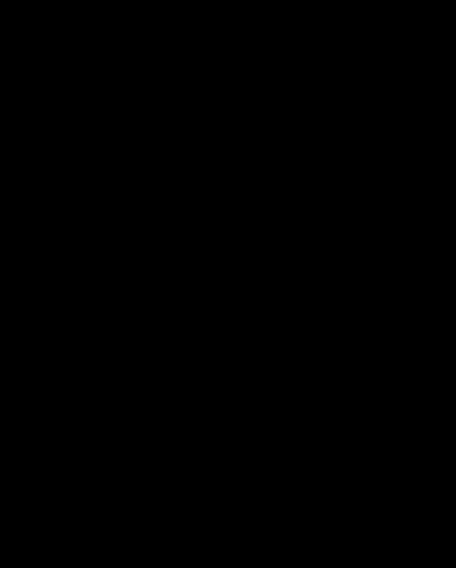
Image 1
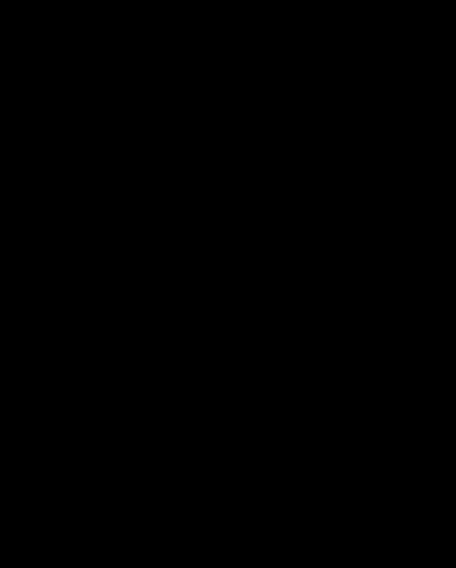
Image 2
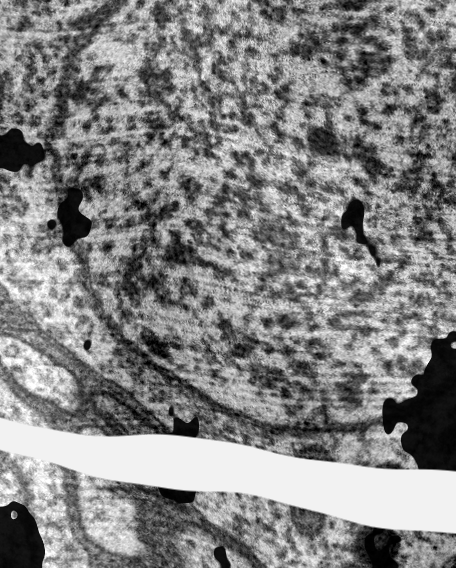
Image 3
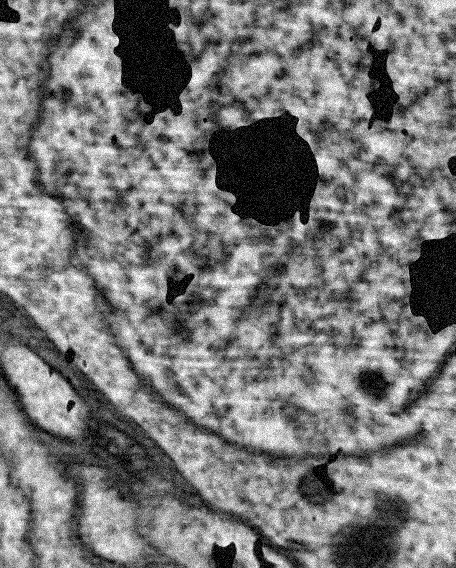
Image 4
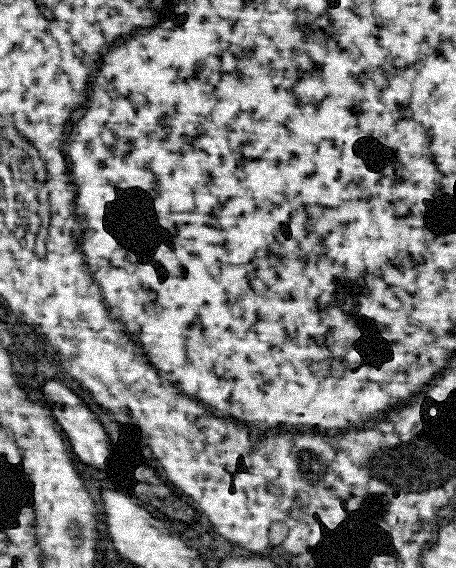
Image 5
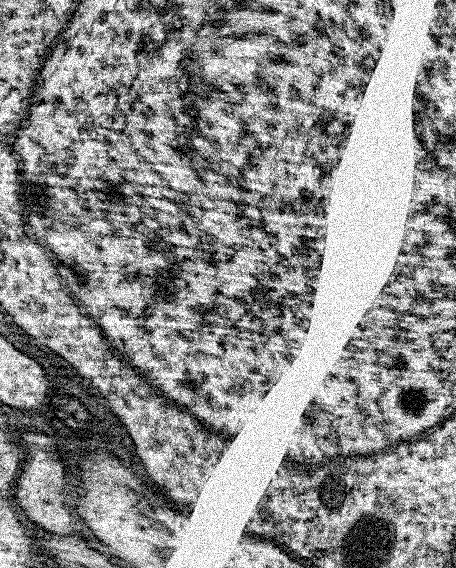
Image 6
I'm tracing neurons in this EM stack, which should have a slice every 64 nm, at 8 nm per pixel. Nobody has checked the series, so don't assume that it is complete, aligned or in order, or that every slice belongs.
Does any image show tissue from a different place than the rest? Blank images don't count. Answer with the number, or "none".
none

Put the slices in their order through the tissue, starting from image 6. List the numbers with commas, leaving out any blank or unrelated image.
6, 4, 3, 5

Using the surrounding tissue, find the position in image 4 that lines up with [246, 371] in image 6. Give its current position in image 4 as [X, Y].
[266, 399]

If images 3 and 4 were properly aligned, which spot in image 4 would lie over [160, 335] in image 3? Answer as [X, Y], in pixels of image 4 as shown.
[182, 375]

